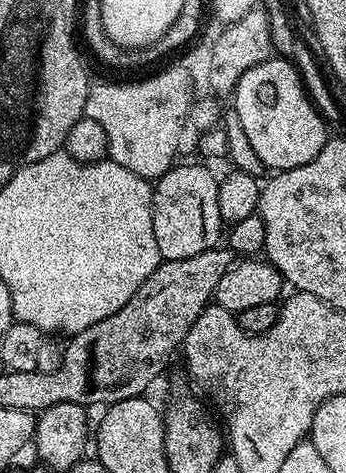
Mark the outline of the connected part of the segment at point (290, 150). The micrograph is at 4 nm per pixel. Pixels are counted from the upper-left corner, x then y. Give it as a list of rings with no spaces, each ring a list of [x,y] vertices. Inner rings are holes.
[[[282,57],[266,59],[261,65],[253,65],[253,69],[246,71],[241,81],[237,81],[233,92],[234,99],[233,113],[241,121],[241,129],[245,129],[245,137],[249,145],[253,145],[253,153],[257,153],[264,168],[272,172],[297,169],[297,165],[305,165],[313,161],[313,157],[317,157],[317,153],[321,153],[321,149],[327,144],[328,124],[311,102],[294,64]]]

